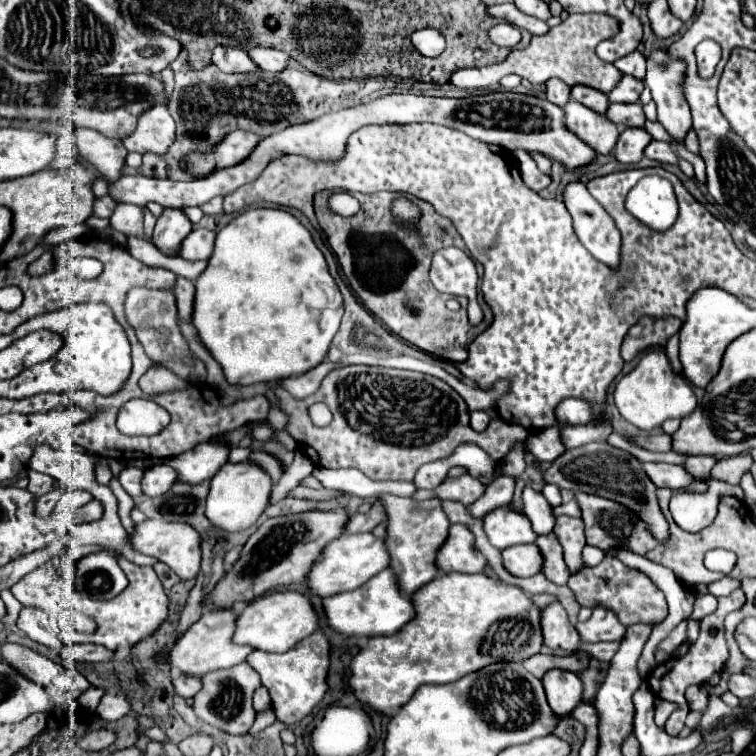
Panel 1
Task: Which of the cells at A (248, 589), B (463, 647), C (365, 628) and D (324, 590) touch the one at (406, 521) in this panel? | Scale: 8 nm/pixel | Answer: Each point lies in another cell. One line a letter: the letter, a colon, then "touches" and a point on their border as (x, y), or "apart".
A: touches (385, 509)
B: touches (425, 584)
C: touches (398, 582)
D: touches (388, 551)

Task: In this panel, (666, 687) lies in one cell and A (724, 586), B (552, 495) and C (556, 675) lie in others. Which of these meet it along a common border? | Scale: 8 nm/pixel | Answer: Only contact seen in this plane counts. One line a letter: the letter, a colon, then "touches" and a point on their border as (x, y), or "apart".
A: touches (728, 594)
B: apart
C: apart

